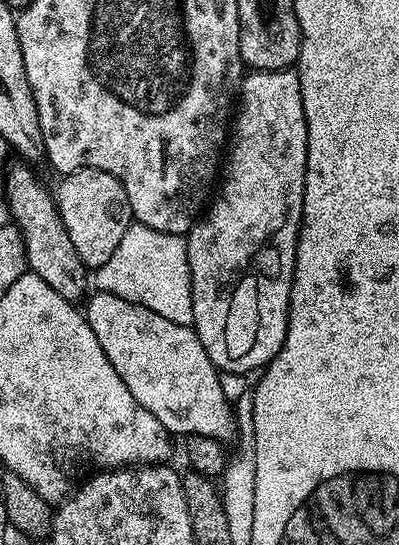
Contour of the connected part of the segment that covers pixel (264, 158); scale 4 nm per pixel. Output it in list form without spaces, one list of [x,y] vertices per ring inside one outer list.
[[[295,69],[277,70],[277,71],[262,71],[252,70],[250,74],[244,78],[241,84],[241,90],[237,95],[237,114],[233,119],[233,130],[229,135],[229,150],[225,155],[225,171],[227,167],[227,176],[223,179],[223,188],[219,191],[219,200],[215,204],[210,204],[209,210],[202,216],[201,221],[196,222],[186,236],[187,241],[187,256],[189,257],[189,265],[191,266],[191,292],[193,293],[193,328],[197,337],[205,347],[205,353],[208,354],[212,362],[220,372],[225,371],[255,371],[266,368],[267,364],[272,362],[280,349],[283,347],[283,342],[287,340],[287,316],[291,309],[291,282],[295,280],[295,254],[297,253],[297,245],[299,244],[299,229],[303,226],[303,190],[305,189],[305,173],[307,172],[307,122],[305,121],[305,113],[303,112],[303,98],[299,92],[299,72]]]

